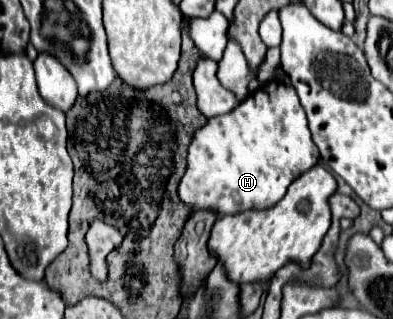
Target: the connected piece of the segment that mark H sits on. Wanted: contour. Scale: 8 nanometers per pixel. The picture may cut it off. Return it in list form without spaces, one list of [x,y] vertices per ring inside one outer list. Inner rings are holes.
[[[271,80],[253,94],[249,94],[233,112],[211,118],[203,128],[193,136],[187,154],[187,172],[179,184],[179,196],[185,204],[199,208],[213,208],[221,214],[235,214],[249,208],[271,208],[287,192],[289,184],[313,164],[317,164],[319,152],[313,144],[305,120],[305,112],[299,104],[297,92],[293,86]]]

